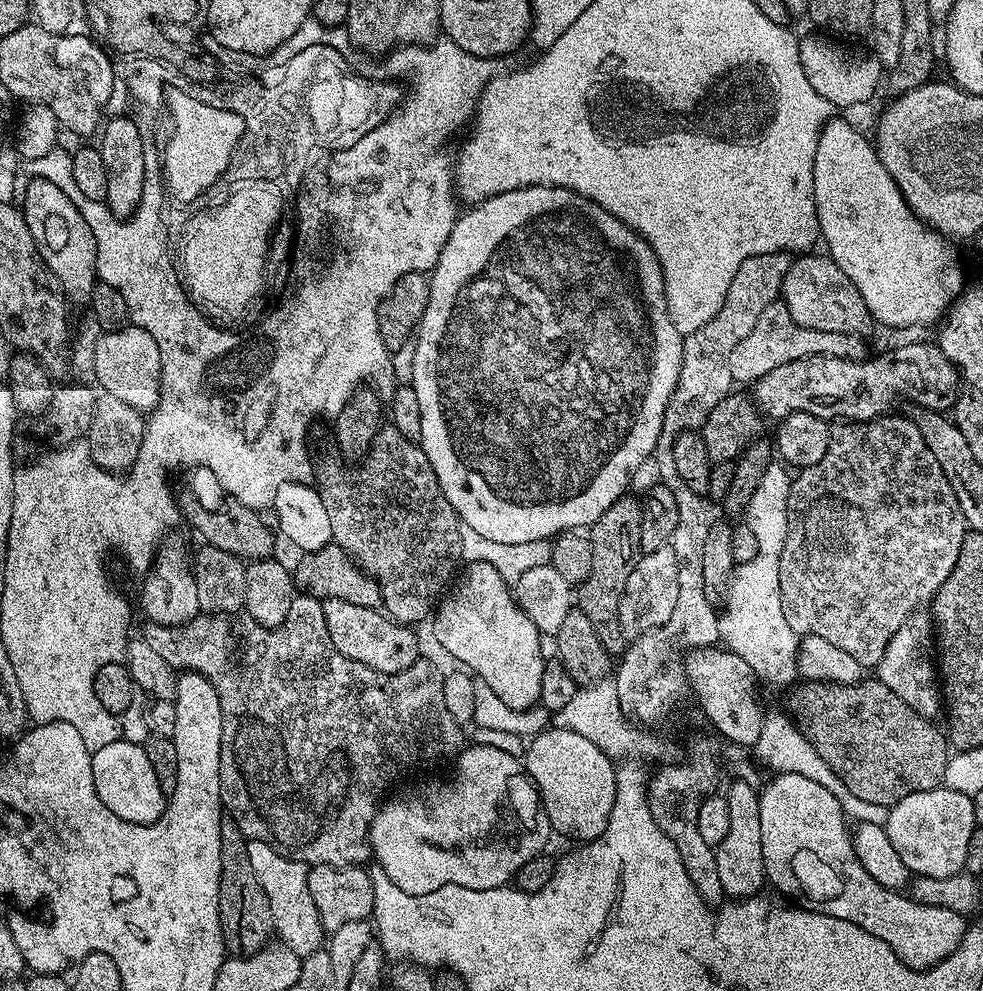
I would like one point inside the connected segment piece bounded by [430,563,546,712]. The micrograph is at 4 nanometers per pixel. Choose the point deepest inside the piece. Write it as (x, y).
(480, 624)

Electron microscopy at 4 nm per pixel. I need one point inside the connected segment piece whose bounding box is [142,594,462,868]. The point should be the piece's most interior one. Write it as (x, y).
(310, 740)

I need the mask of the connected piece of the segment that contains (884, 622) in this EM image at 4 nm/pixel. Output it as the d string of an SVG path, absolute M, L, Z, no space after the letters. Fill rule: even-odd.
M889 414L880 417L879 420L863 422L840 422L831 429L822 462L814 462L814 466L799 469L795 473L788 495L788 529L784 535L784 544L780 548L778 582L782 614L786 614L790 630L794 630L800 638L826 638L826 642L846 650L846 654L858 658L858 662L865 666L875 666L879 662L890 638L904 625L908 617L919 609L916 607L919 606L920 600L929 601L942 586L942 582L950 578L950 570L954 570L954 562L958 562L958 550L962 550L962 542L966 535L964 515L958 506L958 498L946 474L942 474L938 458L930 454L930 446L926 446L926 438L922 438L915 419L903 420L896 415Z

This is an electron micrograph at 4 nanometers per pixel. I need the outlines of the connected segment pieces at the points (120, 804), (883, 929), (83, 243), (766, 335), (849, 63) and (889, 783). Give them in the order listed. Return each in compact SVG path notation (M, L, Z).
M127 738L110 742L110 746L102 746L102 750L92 753L92 769L94 770L94 790L98 790L98 798L102 798L102 806L110 810L127 824L155 824L165 815L164 800L166 794L162 786L158 786L158 778L150 767L150 758L143 747L131 744Z
M782 772L771 777L773 780L763 789L759 789L760 809L760 841L762 842L762 866L769 885L777 888L781 897L795 902L799 907L808 908L812 912L821 912L834 918L842 918L846 922L854 922L867 928L870 934L882 938L890 950L908 968L921 970L940 964L962 942L966 931L966 916L942 906L922 905L907 894L882 886L870 874L866 874L866 866L852 849L853 833L848 832L844 811L840 809L838 798L826 790L826 786L818 786L814 778L802 778L802 774Z
M32 178L27 182L29 184L24 192L22 211L38 254L44 259L49 272L56 277L61 293L69 301L87 301L98 283L98 277L96 243L90 226L86 226L86 218L82 218L78 206L74 206L74 202L70 202L70 198L66 198L66 194L62 194L62 190L54 186L54 182L39 178Z
M783 302L766 306L762 314L758 314L758 322L748 329L747 334L735 341L732 353L726 356L728 376L733 381L751 386L762 374L770 374L777 366L786 366L786 362L794 362L803 356L846 356L860 358L865 355L864 344L859 335L847 336L833 332L819 332L798 326L794 318L790 318L790 310L786 310Z
M816 35L820 36L808 36L800 40L800 61L802 70L806 70L806 78L810 78L810 86L814 86L814 90L837 109L866 103L876 92L878 61L875 55L863 56L860 52L851 52L850 49L835 44L840 42L827 35Z
M865 678L857 684L804 680L797 683L795 688L796 693L793 694L787 711L794 717L796 727L808 739L810 746L814 746L822 762L826 762L826 766L830 766L830 770L838 774L850 794L889 809L910 794L934 790L943 785L950 755L950 745L945 733L941 729L939 732L929 717L906 706L906 702L902 702L902 698L898 698L898 694L890 690L890 686L875 678Z

